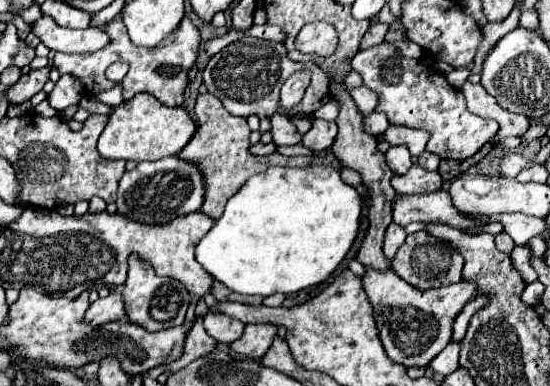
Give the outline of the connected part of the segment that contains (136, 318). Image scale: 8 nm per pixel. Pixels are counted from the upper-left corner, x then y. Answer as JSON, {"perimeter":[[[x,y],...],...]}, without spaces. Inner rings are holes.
{"perimeter":[[[138,255],[128,257],[128,279],[124,283],[122,297],[124,297],[124,303],[126,303],[128,319],[132,323],[142,325],[148,331],[160,331],[160,329],[182,325],[189,305],[188,291],[178,281],[174,281],[170,277],[158,277],[154,273],[152,265],[148,265],[148,261],[140,259]],[[164,283],[172,283],[172,287],[180,289],[182,304],[174,319],[160,323],[160,321],[150,317],[150,303],[152,303],[156,289],[162,287]]]}

